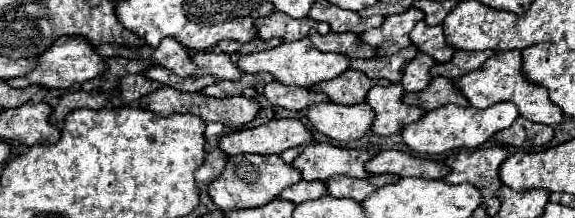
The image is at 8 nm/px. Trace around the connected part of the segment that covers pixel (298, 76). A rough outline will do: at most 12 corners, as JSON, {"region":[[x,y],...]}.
{"region":[[308,37],[242,55],[244,73],[272,73],[312,87],[350,69],[348,55],[322,53]]}

